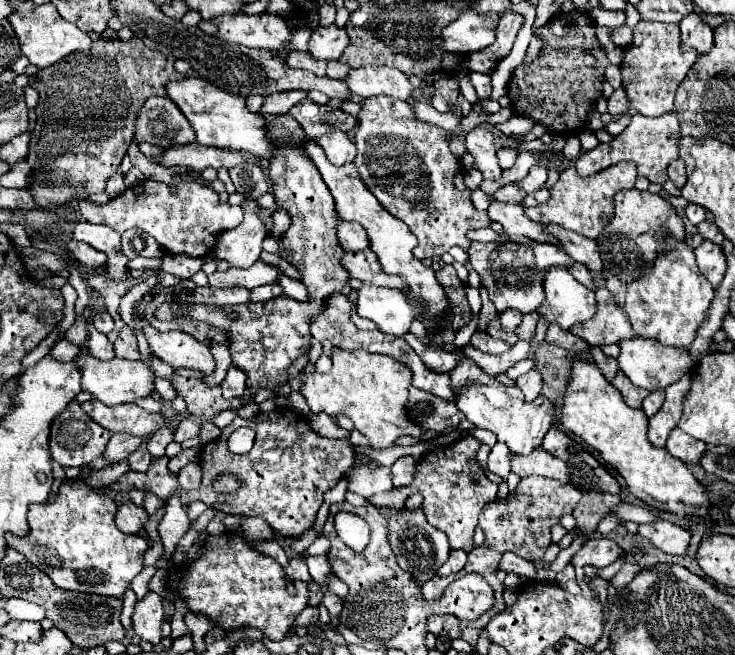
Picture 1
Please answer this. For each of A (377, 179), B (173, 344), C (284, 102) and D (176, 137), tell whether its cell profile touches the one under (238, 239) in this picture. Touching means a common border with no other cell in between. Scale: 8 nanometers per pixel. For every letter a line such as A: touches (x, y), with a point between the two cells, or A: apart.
A: apart
B: apart
C: apart
D: apart

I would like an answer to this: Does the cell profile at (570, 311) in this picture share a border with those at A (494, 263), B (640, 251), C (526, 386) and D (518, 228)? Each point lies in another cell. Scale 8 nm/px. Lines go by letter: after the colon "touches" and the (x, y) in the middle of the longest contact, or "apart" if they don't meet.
A: touches (569, 272)
B: apart
C: apart
D: apart

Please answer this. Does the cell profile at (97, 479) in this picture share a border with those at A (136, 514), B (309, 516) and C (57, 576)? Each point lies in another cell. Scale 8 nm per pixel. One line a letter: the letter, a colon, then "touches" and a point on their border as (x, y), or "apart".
A: apart
B: touches (119, 477)
C: touches (89, 484)

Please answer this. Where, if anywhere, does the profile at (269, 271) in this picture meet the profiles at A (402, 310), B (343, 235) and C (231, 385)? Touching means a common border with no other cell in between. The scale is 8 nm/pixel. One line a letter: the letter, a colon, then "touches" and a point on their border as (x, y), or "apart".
A: apart
B: apart
C: apart

